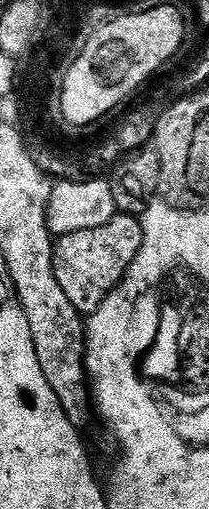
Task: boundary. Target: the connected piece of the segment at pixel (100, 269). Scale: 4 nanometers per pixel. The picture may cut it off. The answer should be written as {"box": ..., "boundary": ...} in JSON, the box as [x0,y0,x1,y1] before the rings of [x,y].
{"box":[52,214,144,314],"boundary":[[[117,214],[106,226],[94,226],[94,230],[66,234],[52,245],[54,278],[58,278],[58,286],[62,286],[70,303],[81,314],[90,314],[98,310],[105,298],[120,285],[143,241],[144,231],[140,220],[123,214]]]}

